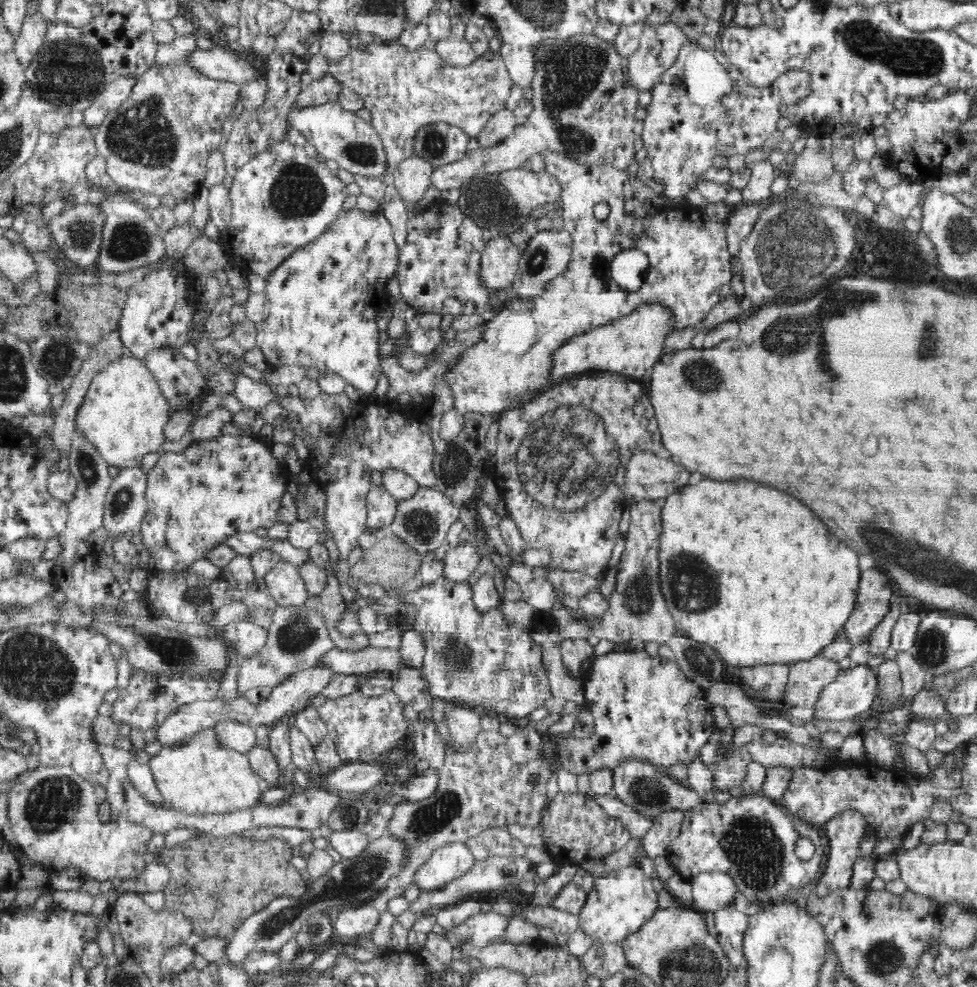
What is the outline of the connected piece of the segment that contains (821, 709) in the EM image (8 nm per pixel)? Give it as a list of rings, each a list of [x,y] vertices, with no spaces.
[[[858,665],[854,668],[841,670],[834,682],[826,684],[818,696],[814,706],[814,719],[825,725],[834,720],[848,720],[864,716],[874,709],[877,690],[876,676],[869,665]]]

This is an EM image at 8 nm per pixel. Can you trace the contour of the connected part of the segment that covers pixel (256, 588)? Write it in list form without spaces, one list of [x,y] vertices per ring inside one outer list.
[[[264,572],[264,576],[256,576],[248,590],[243,591],[241,601],[248,608],[246,621],[268,630],[273,623],[273,615],[276,612],[277,604],[268,592],[265,575],[266,572]]]

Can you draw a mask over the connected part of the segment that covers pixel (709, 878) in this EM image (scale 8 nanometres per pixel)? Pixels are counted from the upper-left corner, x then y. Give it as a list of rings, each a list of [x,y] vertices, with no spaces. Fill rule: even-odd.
[[[725,872],[700,873],[690,878],[692,908],[701,913],[714,912],[726,905],[734,904],[739,888],[733,878]]]

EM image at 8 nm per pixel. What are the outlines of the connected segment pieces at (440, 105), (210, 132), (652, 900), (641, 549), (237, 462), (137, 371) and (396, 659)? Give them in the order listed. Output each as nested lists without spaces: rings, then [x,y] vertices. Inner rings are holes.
[[[397,41],[384,44],[372,42],[372,44],[367,44],[364,50],[352,47],[350,52],[341,59],[338,64],[329,64],[329,74],[338,79],[344,87],[352,89],[364,101],[366,110],[369,110],[371,114],[371,124],[383,143],[386,155],[385,172],[391,173],[398,168],[400,162],[413,155],[416,132],[427,124],[442,122],[460,127],[474,142],[482,128],[491,119],[491,115],[505,108],[504,104],[510,96],[513,85],[503,56],[498,51],[492,52],[490,49],[484,50],[476,61],[464,67],[452,67],[445,64],[442,57],[435,53],[432,44],[425,44],[414,52],[409,52]]]
[[[186,63],[151,67],[138,77],[132,94],[118,108],[110,110],[98,126],[95,148],[106,161],[112,182],[127,193],[136,190],[144,194],[170,194],[177,202],[190,198],[199,190],[198,178],[201,185],[205,180],[208,156],[223,147],[222,128],[238,108],[238,92],[239,85],[210,79]]]
[[[631,864],[618,867],[605,877],[593,879],[593,886],[587,892],[578,914],[579,928],[596,941],[620,943],[644,926],[658,909],[658,893],[652,885],[652,879],[646,877],[640,866]]]
[[[664,499],[636,501],[630,507],[630,528],[627,531],[626,549],[619,563],[615,592],[610,596],[608,612],[591,632],[597,638],[605,638],[615,645],[627,645],[635,638],[658,644],[667,643],[674,637],[674,618],[667,610],[667,602],[660,588],[660,562],[658,562],[661,533],[661,513]]]
[[[221,433],[196,442],[180,453],[162,452],[155,467],[147,472],[147,514],[138,531],[142,535],[142,546],[150,554],[147,570],[151,570],[150,566],[156,566],[156,570],[184,570],[194,564],[194,560],[206,558],[208,552],[225,544],[237,532],[270,528],[277,523],[288,480],[290,473],[272,456],[270,444],[247,435]]]
[[[126,354],[125,356],[120,357],[119,359],[114,360],[110,364],[107,364],[94,378],[90,384],[86,384],[84,388],[89,388],[86,393],[84,404],[80,406],[80,410],[78,410],[77,414],[77,428],[81,428],[87,436],[90,438],[90,442],[93,442],[93,445],[96,446],[98,452],[102,455],[102,458],[106,460],[106,462],[112,466],[118,467],[120,469],[130,468],[130,467],[140,467],[142,458],[146,456],[146,454],[152,454],[152,452],[161,452],[162,444],[167,442],[167,439],[164,437],[164,426],[168,424],[168,420],[170,420],[171,416],[171,408],[168,399],[164,396],[158,381],[154,378],[150,369],[146,366],[144,359],[134,358]]]
[[[334,647],[320,660],[337,674],[364,674],[373,670],[390,670],[392,673],[404,668],[399,649],[364,647],[362,650],[347,651]]]

